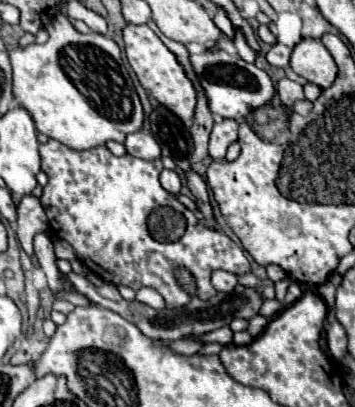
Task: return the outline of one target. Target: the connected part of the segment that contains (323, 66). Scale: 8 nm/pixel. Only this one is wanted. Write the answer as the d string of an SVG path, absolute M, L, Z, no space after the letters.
M304 38L300 44L294 46L290 66L296 74L300 74L312 84L318 84L322 90L336 80L338 72L332 54L320 40L314 38Z

